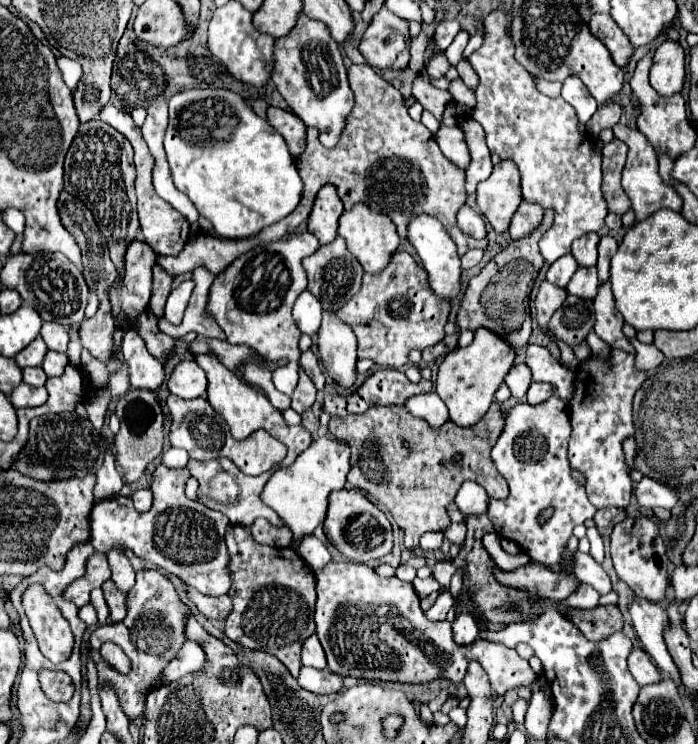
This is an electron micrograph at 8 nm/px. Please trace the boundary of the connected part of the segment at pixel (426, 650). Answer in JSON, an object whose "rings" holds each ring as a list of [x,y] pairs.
{"rings":[[[331,562],[327,564],[327,568],[323,568],[323,572],[315,572],[315,578],[317,578],[317,604],[315,604],[315,624],[317,624],[317,636],[319,636],[319,642],[325,650],[325,656],[327,656],[327,666],[331,672],[339,674],[339,676],[353,676],[353,678],[363,678],[363,680],[381,680],[381,682],[399,682],[399,684],[429,684],[433,680],[439,680],[439,678],[445,678],[453,684],[461,684],[463,676],[465,676],[465,668],[471,660],[477,660],[481,666],[483,666],[491,684],[493,692],[497,694],[505,694],[509,688],[515,688],[519,684],[523,686],[529,686],[537,674],[531,670],[531,666],[527,664],[527,660],[523,660],[521,656],[517,656],[517,652],[513,648],[507,648],[507,646],[499,646],[499,644],[493,644],[493,642],[487,642],[487,640],[475,640],[473,644],[467,644],[467,646],[459,646],[453,638],[451,638],[451,626],[449,626],[449,620],[443,620],[443,622],[431,622],[425,618],[425,612],[421,610],[419,606],[419,596],[413,588],[413,584],[409,582],[401,582],[399,578],[381,578],[377,574],[373,574],[373,570],[365,564],[357,564],[357,562]]]}

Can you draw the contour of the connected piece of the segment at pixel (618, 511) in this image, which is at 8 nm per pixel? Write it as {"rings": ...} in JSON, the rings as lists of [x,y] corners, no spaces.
{"rings":[[[603,508],[603,510],[597,510],[597,514],[593,516],[595,520],[595,526],[599,530],[599,534],[603,538],[609,538],[611,536],[611,530],[617,522],[621,522],[625,518],[625,510],[623,508]]]}

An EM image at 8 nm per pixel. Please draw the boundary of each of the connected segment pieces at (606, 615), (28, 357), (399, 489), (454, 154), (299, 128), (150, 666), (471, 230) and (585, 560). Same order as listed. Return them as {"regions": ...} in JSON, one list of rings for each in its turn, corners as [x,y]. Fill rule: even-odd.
{"regions":[[[[615,604],[597,606],[593,610],[569,612],[575,626],[585,634],[585,638],[597,642],[619,630],[623,630],[623,616]]],[[[37,336],[27,348],[23,348],[23,350],[15,356],[15,362],[17,362],[21,368],[27,368],[27,366],[41,366],[45,352],[47,352],[47,346],[45,346],[45,342]]],[[[493,402],[487,414],[469,428],[459,428],[451,420],[445,422],[441,428],[429,426],[421,418],[413,418],[403,406],[371,406],[363,414],[351,414],[351,416],[331,416],[329,420],[329,432],[337,440],[345,440],[351,448],[351,470],[347,476],[347,482],[351,488],[359,488],[361,492],[373,496],[381,506],[385,506],[397,526],[405,534],[405,546],[417,548],[419,538],[425,532],[437,532],[447,530],[451,524],[447,506],[455,500],[455,494],[459,486],[465,480],[473,480],[481,484],[491,498],[507,498],[507,482],[499,474],[495,462],[491,460],[491,448],[495,446],[497,438],[503,432],[503,414],[499,410],[499,404]],[[375,454],[383,464],[383,478],[379,484],[375,484]]],[[[441,126],[439,132],[435,134],[435,142],[439,144],[443,156],[447,156],[447,160],[457,166],[459,170],[467,170],[471,156],[469,156],[469,148],[465,144],[465,134],[459,126]]],[[[269,106],[269,110],[267,110],[267,120],[285,138],[285,142],[289,146],[289,154],[293,158],[297,158],[305,148],[305,124],[291,112],[285,112],[285,110],[273,108],[273,106]]],[[[139,570],[135,586],[127,592],[127,616],[121,622],[109,622],[103,626],[97,626],[91,632],[91,648],[95,664],[103,662],[99,648],[103,642],[111,640],[119,644],[125,654],[131,658],[133,670],[129,674],[119,674],[117,670],[109,668],[105,674],[99,672],[99,676],[105,676],[115,682],[115,688],[119,692],[119,702],[123,712],[129,720],[137,720],[145,714],[145,696],[151,686],[157,686],[161,682],[163,670],[167,664],[177,656],[179,648],[183,646],[187,618],[191,616],[187,604],[183,604],[177,596],[175,586],[169,582],[167,576],[163,576],[157,570]]],[[[463,204],[461,210],[457,212],[457,224],[465,234],[469,234],[473,238],[485,238],[485,234],[487,234],[483,218],[473,208],[469,208],[467,204]]],[[[577,550],[574,560],[573,567],[575,575],[581,582],[591,584],[600,595],[611,592],[611,580],[609,580],[609,576],[605,574],[605,570],[601,568],[599,564],[595,564],[595,562],[591,560],[589,554],[581,553]]]]}

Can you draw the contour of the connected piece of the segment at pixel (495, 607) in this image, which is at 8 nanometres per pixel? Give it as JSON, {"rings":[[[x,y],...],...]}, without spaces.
{"rings":[[[485,514],[467,516],[465,524],[467,524],[467,540],[465,540],[459,556],[451,562],[437,562],[433,568],[433,576],[439,580],[439,584],[449,586],[449,580],[455,574],[455,570],[463,570],[463,584],[469,586],[475,610],[477,610],[479,618],[487,622],[489,630],[497,630],[499,626],[505,626],[509,622],[519,622],[521,618],[539,616],[543,612],[543,604],[531,604],[527,600],[527,596],[523,596],[523,592],[515,592],[513,588],[503,588],[497,580],[493,580],[493,574],[491,574],[493,560],[489,558],[489,554],[481,546],[481,538],[484,534],[495,531],[493,524],[489,522],[489,518]]]}

